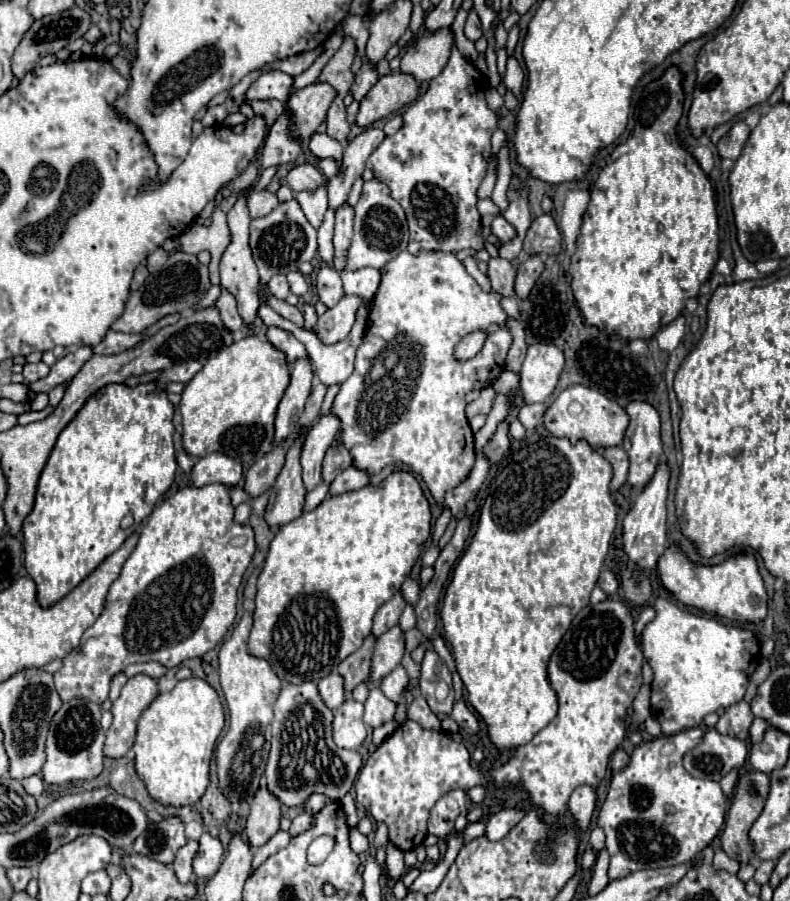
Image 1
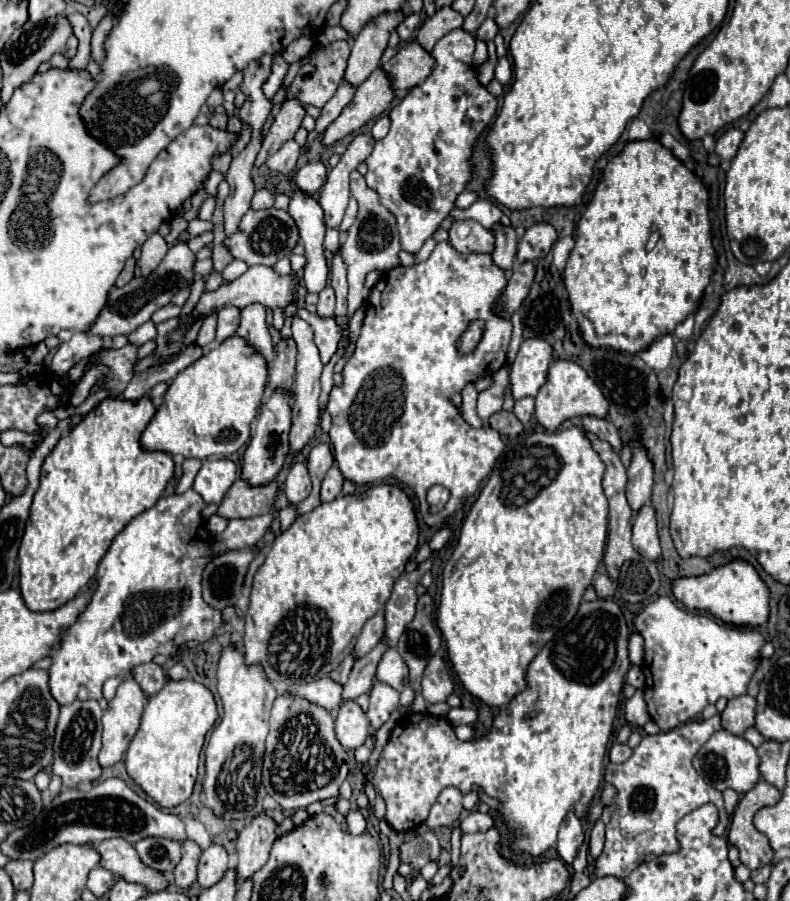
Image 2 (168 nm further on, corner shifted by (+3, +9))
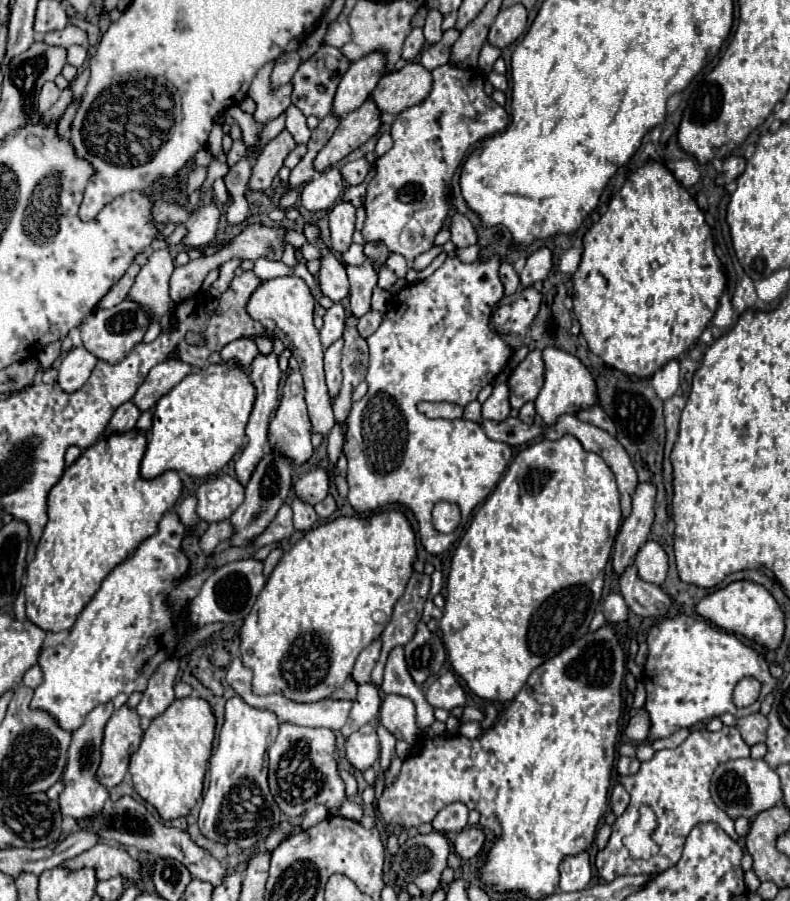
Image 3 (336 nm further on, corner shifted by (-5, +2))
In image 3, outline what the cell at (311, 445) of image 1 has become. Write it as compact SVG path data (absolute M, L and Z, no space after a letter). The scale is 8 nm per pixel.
M295 497L291 501L291 509L295 513L293 521L295 521L295 529L297 531L309 531L317 523L317 513L313 511L311 503L301 503L301 499Z

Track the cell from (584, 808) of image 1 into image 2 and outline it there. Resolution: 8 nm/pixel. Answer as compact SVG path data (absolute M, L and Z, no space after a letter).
M571 812L565 818L565 822L561 824L559 834L557 834L557 854L559 854L559 860L565 862L567 866L571 866L573 860L577 858L577 852L579 852L583 840L585 840L585 834L583 834L581 820Z

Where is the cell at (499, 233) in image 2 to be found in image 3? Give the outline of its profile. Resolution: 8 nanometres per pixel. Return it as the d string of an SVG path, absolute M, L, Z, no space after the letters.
M501 263L499 277L501 277L503 285L505 285L505 293L507 295L511 295L511 293L517 291L517 287L519 287L519 275L517 275L517 271L515 271L515 267L511 263Z

